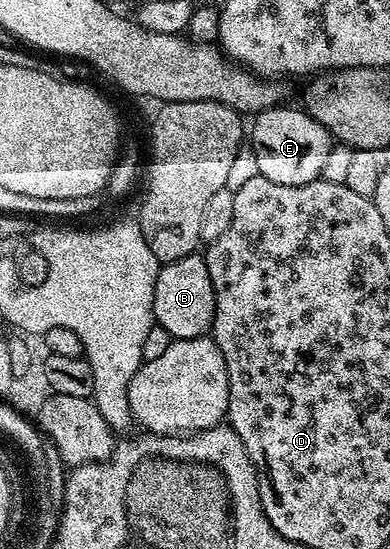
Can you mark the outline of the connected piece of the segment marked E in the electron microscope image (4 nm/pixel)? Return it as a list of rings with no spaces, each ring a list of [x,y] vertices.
[[[272,107],[263,110],[249,125],[249,147],[257,155],[259,176],[282,185],[307,185],[318,181],[325,171],[333,144],[331,132],[302,108]]]

